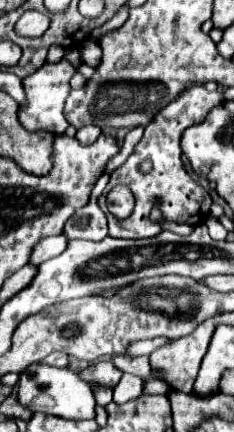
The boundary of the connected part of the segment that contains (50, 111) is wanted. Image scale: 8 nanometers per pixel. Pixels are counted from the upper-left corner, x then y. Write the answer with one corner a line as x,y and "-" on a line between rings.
63,57
57,63
45,62
35,74
31,74
23,80
29,104
27,104
25,110
19,112
19,120
27,130
47,130
47,132
53,132
53,134
63,134
65,132
69,122
63,116
63,104
65,104
65,98
71,90
69,88
69,78
72,78
74,74
75,69
68,59

